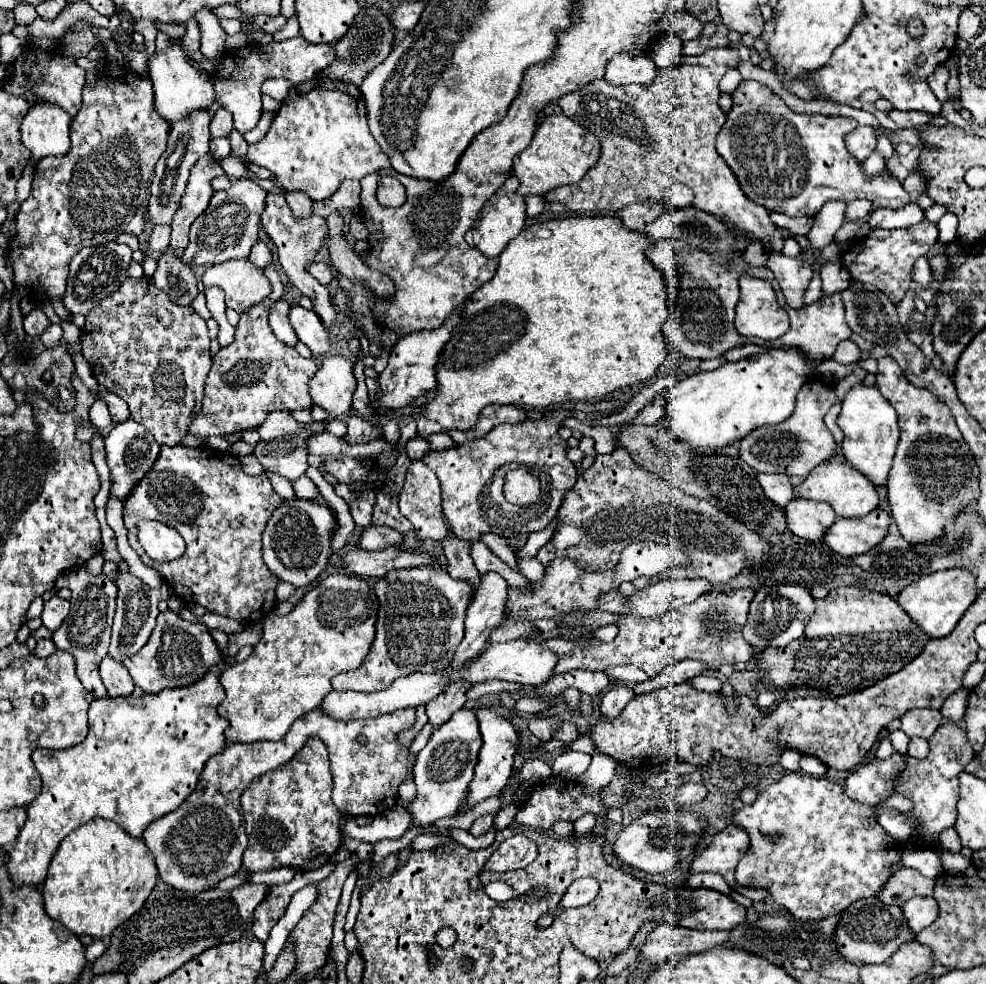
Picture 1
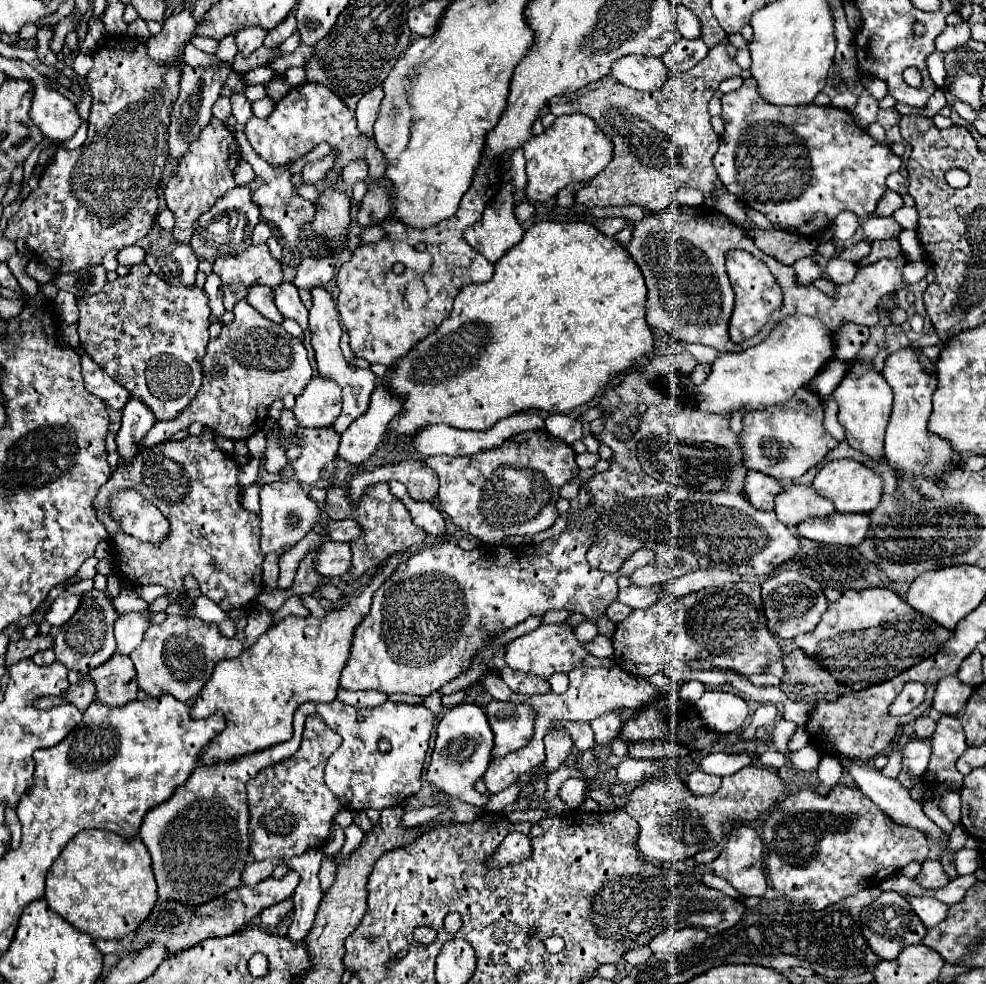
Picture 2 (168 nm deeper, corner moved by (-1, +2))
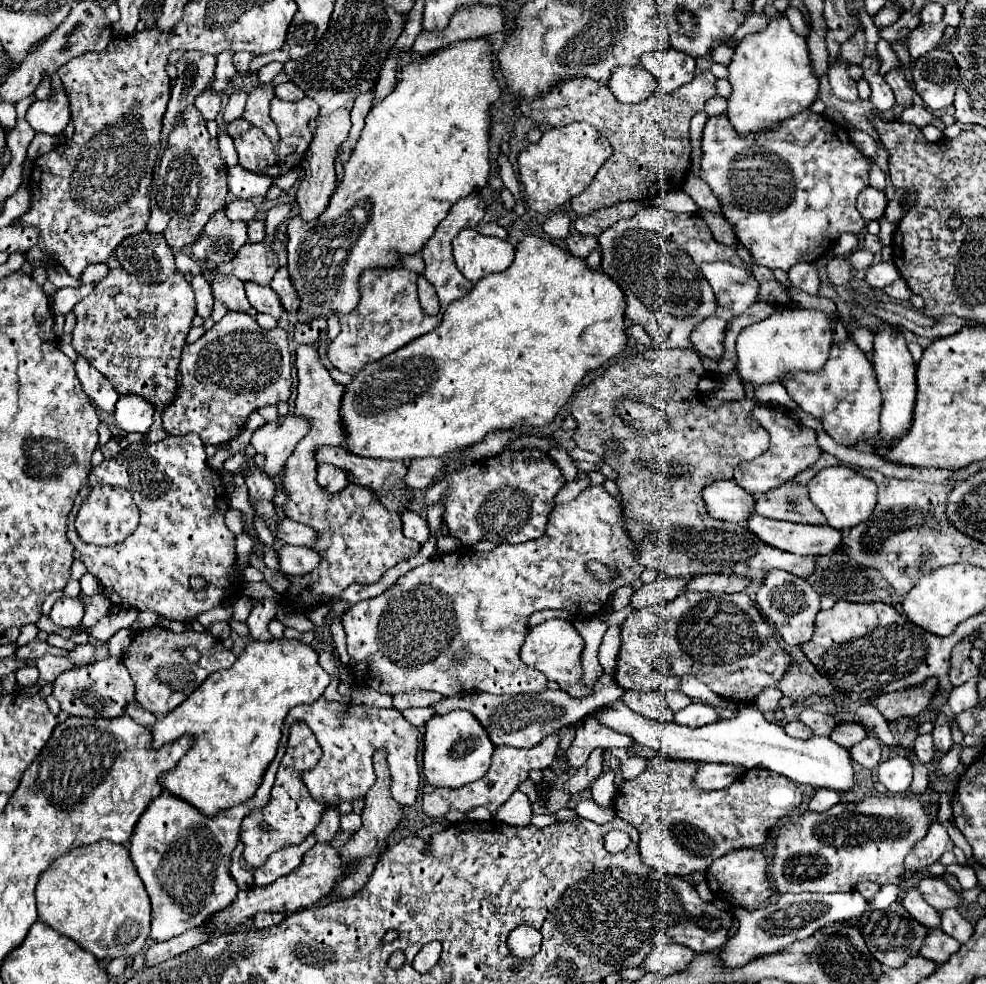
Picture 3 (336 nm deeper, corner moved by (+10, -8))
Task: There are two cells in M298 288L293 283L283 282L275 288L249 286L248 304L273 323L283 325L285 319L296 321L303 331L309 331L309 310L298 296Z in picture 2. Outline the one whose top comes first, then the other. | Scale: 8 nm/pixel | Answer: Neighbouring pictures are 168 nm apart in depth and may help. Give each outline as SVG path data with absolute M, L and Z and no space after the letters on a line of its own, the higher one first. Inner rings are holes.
M283 282L273 288L274 302L285 319L293 319L303 331L309 331L309 310L302 304L298 291L293 283Z
M262 285L249 286L246 300L248 300L248 304L259 311L263 317L267 317L268 320L280 324L280 326L284 324L284 317L276 308L274 302L273 288Z

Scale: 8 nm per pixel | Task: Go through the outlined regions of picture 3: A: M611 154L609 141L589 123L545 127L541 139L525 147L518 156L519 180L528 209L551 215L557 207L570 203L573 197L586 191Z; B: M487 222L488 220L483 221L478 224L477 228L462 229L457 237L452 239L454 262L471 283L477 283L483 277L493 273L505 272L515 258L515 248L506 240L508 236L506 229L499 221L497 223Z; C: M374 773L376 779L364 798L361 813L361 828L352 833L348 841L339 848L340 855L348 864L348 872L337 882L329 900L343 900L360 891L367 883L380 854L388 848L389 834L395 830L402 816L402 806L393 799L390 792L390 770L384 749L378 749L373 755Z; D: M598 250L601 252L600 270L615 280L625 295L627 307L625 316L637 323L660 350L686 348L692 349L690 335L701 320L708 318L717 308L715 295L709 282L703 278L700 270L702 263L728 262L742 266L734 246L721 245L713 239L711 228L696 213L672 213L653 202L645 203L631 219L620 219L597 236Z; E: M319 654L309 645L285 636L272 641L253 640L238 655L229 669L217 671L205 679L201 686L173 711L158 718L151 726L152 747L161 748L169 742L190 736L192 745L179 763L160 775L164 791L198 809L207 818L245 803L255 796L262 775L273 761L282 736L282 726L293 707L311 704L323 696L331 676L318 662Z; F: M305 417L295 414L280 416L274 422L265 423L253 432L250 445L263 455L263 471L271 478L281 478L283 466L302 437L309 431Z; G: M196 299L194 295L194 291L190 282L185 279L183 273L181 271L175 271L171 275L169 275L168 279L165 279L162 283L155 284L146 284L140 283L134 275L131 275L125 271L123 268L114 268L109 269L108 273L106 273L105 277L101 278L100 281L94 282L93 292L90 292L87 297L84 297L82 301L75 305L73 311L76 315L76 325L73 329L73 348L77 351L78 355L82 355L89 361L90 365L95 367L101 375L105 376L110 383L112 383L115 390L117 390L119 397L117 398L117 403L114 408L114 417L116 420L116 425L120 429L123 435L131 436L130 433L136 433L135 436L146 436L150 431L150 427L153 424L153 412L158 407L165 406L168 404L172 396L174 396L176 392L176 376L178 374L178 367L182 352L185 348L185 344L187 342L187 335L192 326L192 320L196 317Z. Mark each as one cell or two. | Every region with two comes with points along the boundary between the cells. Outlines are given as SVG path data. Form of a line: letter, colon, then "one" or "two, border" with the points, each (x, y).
A: one
B: two, border (477, 228), (479, 232), (487, 236), (494, 236), (505, 240)
C: one
D: one
E: one
F: one
G: two, border (120, 394), (140, 394), (156, 407)

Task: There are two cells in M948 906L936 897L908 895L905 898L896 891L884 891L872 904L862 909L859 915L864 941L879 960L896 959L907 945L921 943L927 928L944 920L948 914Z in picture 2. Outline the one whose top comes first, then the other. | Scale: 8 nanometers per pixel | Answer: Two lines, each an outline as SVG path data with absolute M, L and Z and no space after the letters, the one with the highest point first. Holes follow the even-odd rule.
M892 890L882 892L872 904L862 909L859 918L864 941L879 960L896 959L907 945L921 943L927 931L920 918L912 910L907 898Z
M911 896L907 897L908 903L920 918L925 928L934 927L938 925L948 914L948 906L939 901L936 897L931 896Z

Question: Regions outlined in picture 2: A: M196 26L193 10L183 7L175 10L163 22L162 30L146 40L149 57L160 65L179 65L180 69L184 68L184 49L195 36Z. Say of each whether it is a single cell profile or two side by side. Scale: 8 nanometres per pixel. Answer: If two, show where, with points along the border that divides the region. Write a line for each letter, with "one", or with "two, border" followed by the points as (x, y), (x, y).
A: one

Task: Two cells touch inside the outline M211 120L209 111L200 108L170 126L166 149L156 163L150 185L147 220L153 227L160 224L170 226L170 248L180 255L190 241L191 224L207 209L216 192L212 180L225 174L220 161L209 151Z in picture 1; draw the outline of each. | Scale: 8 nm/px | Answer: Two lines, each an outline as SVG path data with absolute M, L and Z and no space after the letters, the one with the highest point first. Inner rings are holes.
M200 108L191 111L185 118L176 121L170 126L166 149L159 158L154 170L154 176L149 190L147 220L156 225L171 226L176 208L189 179L191 167L202 155L210 153L209 142L212 139L210 132L211 115L207 109Z
M207 153L191 167L185 192L170 226L170 248L177 254L181 255L187 247L191 224L207 209L216 192L212 180L225 174L219 163L211 153Z

